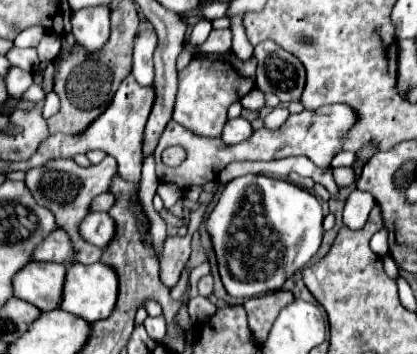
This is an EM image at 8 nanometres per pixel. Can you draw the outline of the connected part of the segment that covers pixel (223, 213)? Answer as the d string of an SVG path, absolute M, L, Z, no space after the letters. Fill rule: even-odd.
M246 174L228 182L208 218L226 292L234 298L254 298L280 290L318 252L324 236L322 220L320 200L286 180Z

